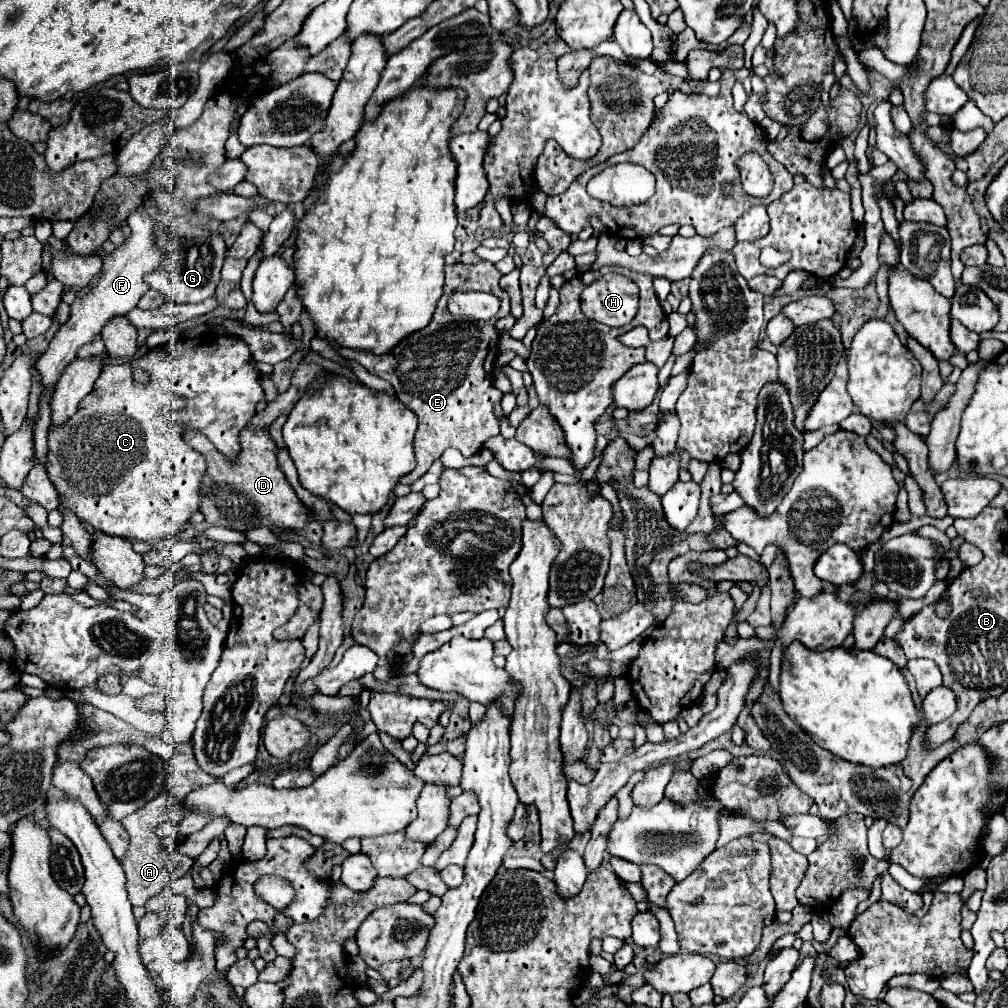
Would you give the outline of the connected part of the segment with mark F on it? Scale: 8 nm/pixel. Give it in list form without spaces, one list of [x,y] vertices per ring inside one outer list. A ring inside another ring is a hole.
[[[138,208],[136,212],[132,212],[128,216],[128,226],[132,230],[130,238],[120,248],[116,248],[112,254],[104,256],[102,272],[96,278],[92,278],[92,282],[88,286],[84,286],[82,290],[76,292],[76,298],[70,304],[70,320],[64,326],[60,326],[60,330],[52,338],[48,350],[38,360],[38,370],[42,374],[44,388],[56,386],[60,372],[64,372],[64,368],[76,358],[76,350],[80,346],[92,342],[94,336],[100,334],[100,328],[110,318],[120,316],[120,314],[124,316],[132,308],[136,308],[138,300],[148,290],[148,284],[144,284],[144,274],[152,272],[152,268],[156,268],[156,266],[160,266],[160,258],[164,258],[164,254],[154,246],[152,220],[148,220],[148,216],[144,216],[140,210],[142,208]]]

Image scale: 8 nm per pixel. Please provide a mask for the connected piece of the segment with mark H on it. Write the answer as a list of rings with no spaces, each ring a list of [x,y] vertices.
[[[606,274],[594,280],[580,294],[582,312],[610,328],[622,328],[638,312],[638,286],[622,274]]]

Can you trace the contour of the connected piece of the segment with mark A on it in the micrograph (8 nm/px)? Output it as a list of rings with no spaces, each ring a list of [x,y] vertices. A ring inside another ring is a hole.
[[[156,798],[150,804],[144,804],[140,810],[128,814],[122,820],[122,826],[126,828],[128,836],[130,836],[130,846],[122,858],[122,868],[126,872],[126,890],[128,890],[128,900],[132,902],[132,906],[144,906],[150,898],[158,896],[172,878],[176,876],[184,876],[194,860],[184,856],[184,854],[168,854],[168,846],[160,844],[162,840],[154,836],[154,828],[158,824],[162,824],[166,820],[168,814],[174,814],[174,808],[170,806],[168,798]]]

